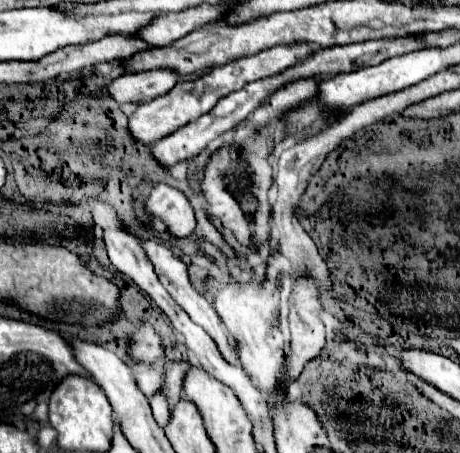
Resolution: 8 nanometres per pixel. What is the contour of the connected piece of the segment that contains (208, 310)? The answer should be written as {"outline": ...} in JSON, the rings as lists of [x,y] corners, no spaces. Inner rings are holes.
{"outline":[[[140,240],[140,244],[142,244],[142,250],[146,252],[146,258],[152,262],[154,272],[158,274],[162,286],[168,290],[168,294],[174,298],[174,302],[176,302],[178,306],[182,306],[182,308],[188,312],[188,316],[192,318],[192,322],[200,324],[200,326],[216,340],[216,344],[218,344],[222,356],[224,356],[230,364],[238,364],[238,356],[234,354],[234,350],[228,346],[228,340],[226,340],[226,336],[228,336],[226,324],[222,324],[222,320],[220,320],[220,316],[216,314],[214,306],[212,306],[204,296],[200,296],[200,294],[196,292],[196,288],[192,286],[192,282],[190,282],[190,278],[188,278],[188,268],[186,268],[186,264],[184,264],[168,246],[164,246],[164,244],[158,242],[158,240]]]}

